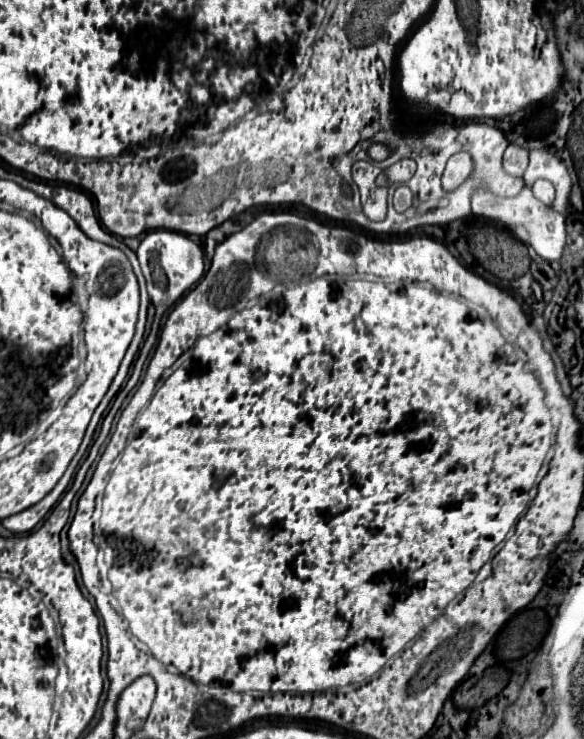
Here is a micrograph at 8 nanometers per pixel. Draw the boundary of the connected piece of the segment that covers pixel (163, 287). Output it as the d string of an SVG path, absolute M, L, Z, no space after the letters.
M151 231L141 241L141 245L137 249L137 257L139 257L139 263L141 263L141 271L147 279L149 297L155 305L155 316L151 331L139 351L139 357L148 358L151 350L158 342L163 315L177 303L177 299L189 287L193 287L201 279L201 275L203 275L203 253L183 233L177 233L177 231Z

